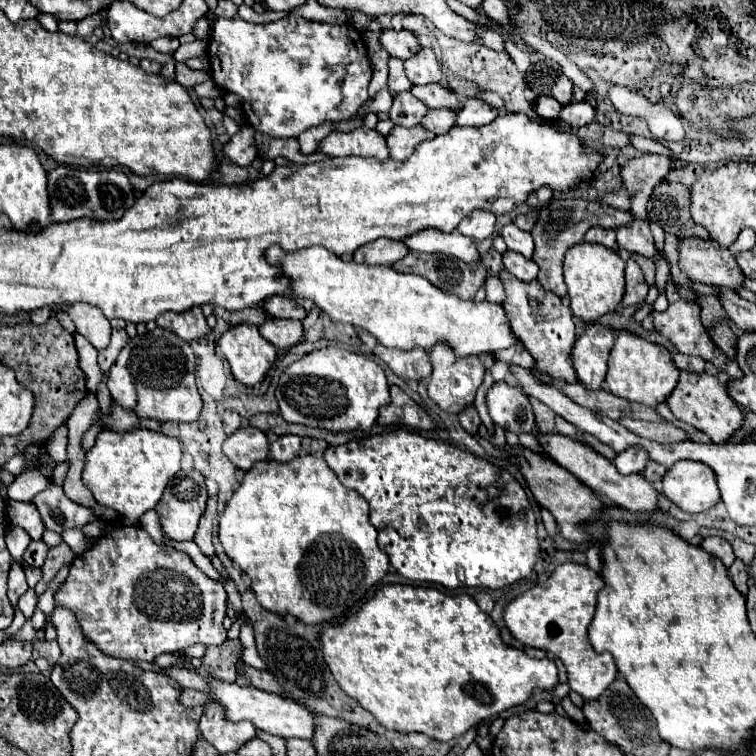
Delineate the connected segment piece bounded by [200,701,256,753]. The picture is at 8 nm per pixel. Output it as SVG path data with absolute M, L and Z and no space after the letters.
M210 701L204 707L200 719L200 733L210 741L218 753L238 751L246 741L256 737L256 727L252 723L232 723L226 717L224 707L218 701Z

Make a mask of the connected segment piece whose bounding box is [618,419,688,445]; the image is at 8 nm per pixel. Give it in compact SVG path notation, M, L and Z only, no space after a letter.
M620 419L618 421L622 427L626 427L628 431L646 437L650 441L658 441L662 445L670 445L670 443L680 443L686 441L688 435L674 425L656 425L656 423L644 423L644 421L634 421L634 419Z

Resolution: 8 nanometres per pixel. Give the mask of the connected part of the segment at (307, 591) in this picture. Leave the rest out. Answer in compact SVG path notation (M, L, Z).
M298 455L292 461L280 463L274 459L266 459L266 461L258 461L242 479L240 487L236 489L236 493L232 495L232 499L226 503L224 513L220 515L220 523L218 523L218 539L226 551L226 555L250 577L252 581L252 591L256 593L260 605L272 613L290 613L298 619L302 619L304 623L326 623L330 619L340 617L342 613L346 613L352 605L364 601L364 597L368 595L368 589L372 585L376 585L382 575L388 571L388 555L384 555L384 551L380 551L378 543L376 543L376 529L372 527L370 519L368 519L368 503L362 499L360 493L350 491L348 487L344 487L336 475L330 471L328 463L324 457L320 455Z

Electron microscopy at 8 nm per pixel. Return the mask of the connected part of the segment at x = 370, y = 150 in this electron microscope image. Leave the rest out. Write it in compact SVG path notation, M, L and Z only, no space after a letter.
M356 127L348 133L332 131L326 139L318 143L316 153L322 153L326 157L348 157L348 155L374 157L374 159L388 157L384 135L366 127Z

